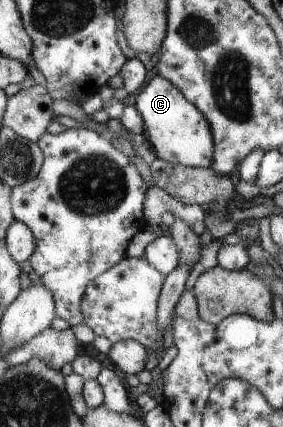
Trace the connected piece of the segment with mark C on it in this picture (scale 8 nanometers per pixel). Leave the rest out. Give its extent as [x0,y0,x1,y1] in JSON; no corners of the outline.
[135,74,216,168]

